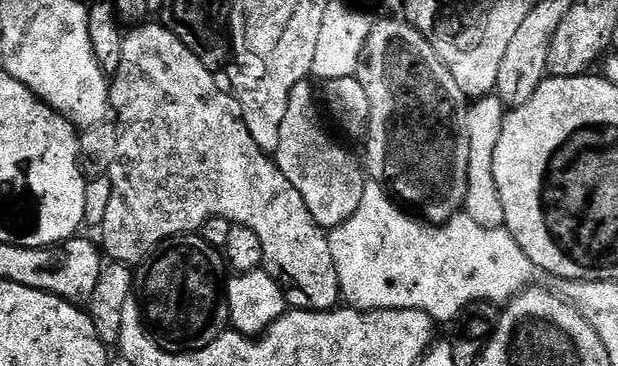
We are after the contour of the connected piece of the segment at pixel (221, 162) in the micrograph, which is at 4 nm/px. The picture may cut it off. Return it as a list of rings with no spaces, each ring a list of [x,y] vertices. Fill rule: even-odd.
[[[151,24],[138,25],[125,33],[119,71],[112,74],[111,77],[109,103],[119,122],[121,138],[119,139],[119,155],[115,159],[115,163],[111,163],[111,167],[107,170],[113,190],[111,191],[111,203],[107,207],[107,215],[103,215],[103,223],[99,227],[104,256],[110,262],[118,265],[137,267],[141,260],[144,262],[146,259],[152,258],[153,254],[162,248],[163,243],[170,237],[196,234],[205,226],[207,219],[222,217],[233,222],[234,225],[251,227],[251,231],[255,231],[255,235],[259,235],[259,243],[263,243],[263,255],[265,256],[263,268],[276,281],[281,282],[285,291],[286,306],[294,309],[310,309],[312,313],[327,313],[331,309],[338,308],[339,302],[342,300],[341,284],[339,275],[335,271],[335,259],[331,255],[328,232],[322,229],[319,223],[315,223],[311,211],[307,211],[307,203],[303,203],[303,195],[299,195],[299,191],[295,191],[295,187],[291,187],[287,175],[283,175],[283,171],[279,171],[276,160],[270,154],[264,153],[259,147],[259,143],[255,143],[255,139],[251,137],[251,131],[247,131],[247,123],[243,119],[243,111],[236,96],[232,92],[219,89],[214,77],[214,70],[203,67],[203,63],[199,63],[199,59],[186,47],[183,39],[176,37],[165,24]]]

